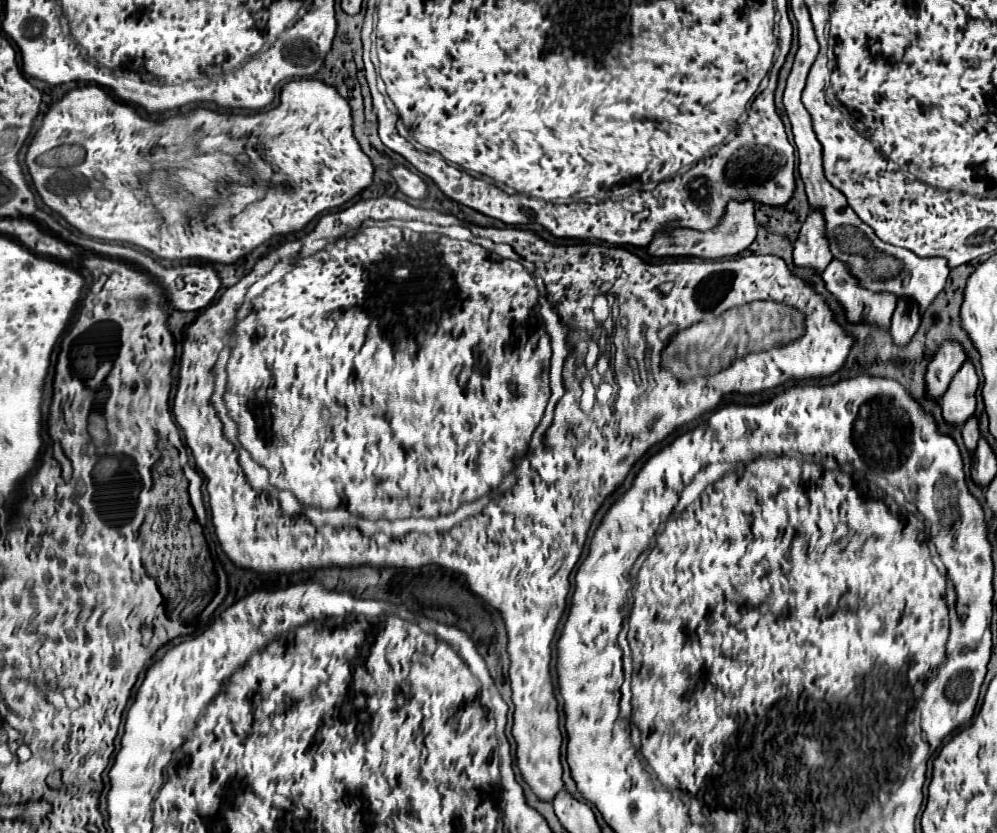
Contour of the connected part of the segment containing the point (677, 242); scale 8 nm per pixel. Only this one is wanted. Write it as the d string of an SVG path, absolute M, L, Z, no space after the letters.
M728 203L726 215L722 219L724 219L722 225L708 233L700 233L692 229L676 229L674 233L668 235L656 235L648 247L648 255L650 257L700 257L704 261L714 261L714 259L734 257L744 249L748 249L758 233L752 203Z

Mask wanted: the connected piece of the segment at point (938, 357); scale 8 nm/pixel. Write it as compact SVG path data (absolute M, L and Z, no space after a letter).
M944 343L938 349L938 353L930 361L930 365L926 369L926 377L924 377L928 401L940 403L940 399L946 393L954 373L962 367L964 361L966 361L966 355L964 355L962 347L956 343Z

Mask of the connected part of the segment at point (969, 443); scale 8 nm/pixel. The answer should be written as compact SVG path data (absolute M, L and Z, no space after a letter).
M970 417L970 421L964 425L962 439L964 439L964 445L966 445L968 451L974 451L976 449L976 443L978 443L980 435L978 435L978 421L974 417Z

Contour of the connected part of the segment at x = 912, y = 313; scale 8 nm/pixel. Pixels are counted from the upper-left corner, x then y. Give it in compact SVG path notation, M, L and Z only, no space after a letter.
M898 301L896 305L896 311L892 315L892 325L890 325L890 337L892 337L892 343L896 347L904 347L910 343L912 335L916 333L920 325L920 317L918 317L918 309L916 305L912 303L906 303L906 301Z

